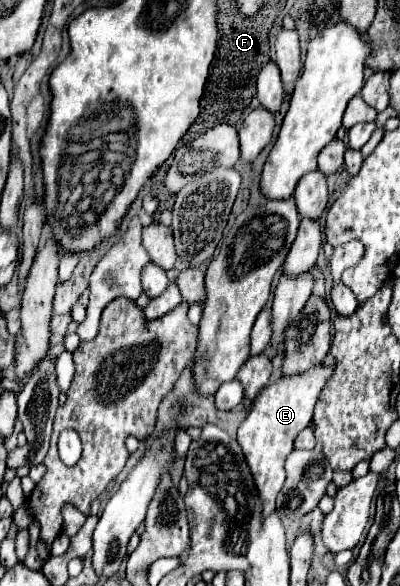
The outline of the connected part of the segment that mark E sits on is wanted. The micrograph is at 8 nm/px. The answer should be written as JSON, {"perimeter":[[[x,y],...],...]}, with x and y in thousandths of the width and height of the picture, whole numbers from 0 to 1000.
{"perimeter":[[[805,619],[805,623],[790,623],[785,630],[770,630],[765,637],[700,643],[680,657],[665,657],[645,671],[645,677],[630,691],[630,701],[620,705],[620,712],[610,715],[610,722],[595,732],[595,756],[615,776],[620,797],[630,800],[630,811],[635,811],[635,821],[645,831],[645,845],[660,855],[655,879],[675,879],[690,869],[685,855],[715,817],[710,787],[715,787],[720,773],[730,770],[740,742],[780,722],[785,691],[795,684],[805,660],[825,647],[825,640],[830,640],[830,626]]]}

